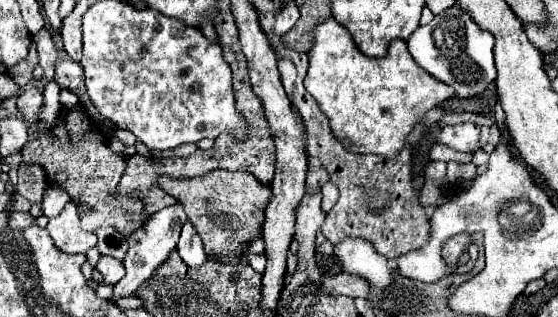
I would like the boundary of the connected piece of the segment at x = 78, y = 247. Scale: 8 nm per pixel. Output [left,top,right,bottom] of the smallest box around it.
[46,202,98,254]

